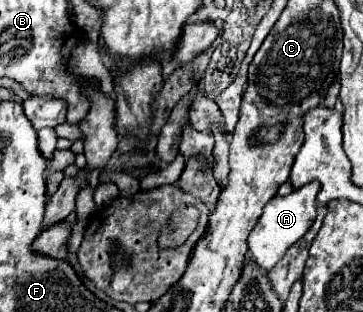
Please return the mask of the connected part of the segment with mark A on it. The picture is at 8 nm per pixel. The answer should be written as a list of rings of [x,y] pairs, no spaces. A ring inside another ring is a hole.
[[[310,182],[298,190],[294,190],[288,196],[274,196],[268,206],[264,208],[264,214],[260,216],[258,224],[248,236],[248,248],[252,258],[258,262],[260,268],[270,272],[276,262],[286,254],[288,246],[298,242],[310,228],[310,222],[316,218],[316,194],[318,194],[318,182]]]

